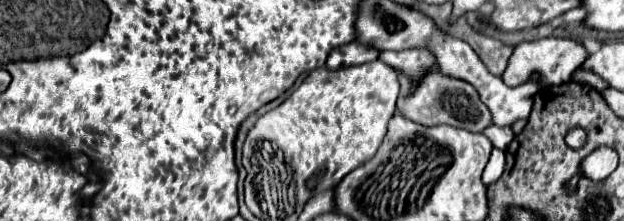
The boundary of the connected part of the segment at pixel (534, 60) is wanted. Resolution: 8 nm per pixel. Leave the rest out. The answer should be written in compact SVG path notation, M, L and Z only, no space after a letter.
M549 37L549 39L539 39L539 41L529 41L529 43L517 43L513 47L513 55L509 59L509 65L503 73L503 83L507 87L517 87L525 81L525 77L529 77L529 73L541 73L541 85L561 85L565 81L571 79L571 73L575 69L579 69L585 59L589 57L589 51L585 49L583 43L575 41L575 39L557 39L557 37Z

